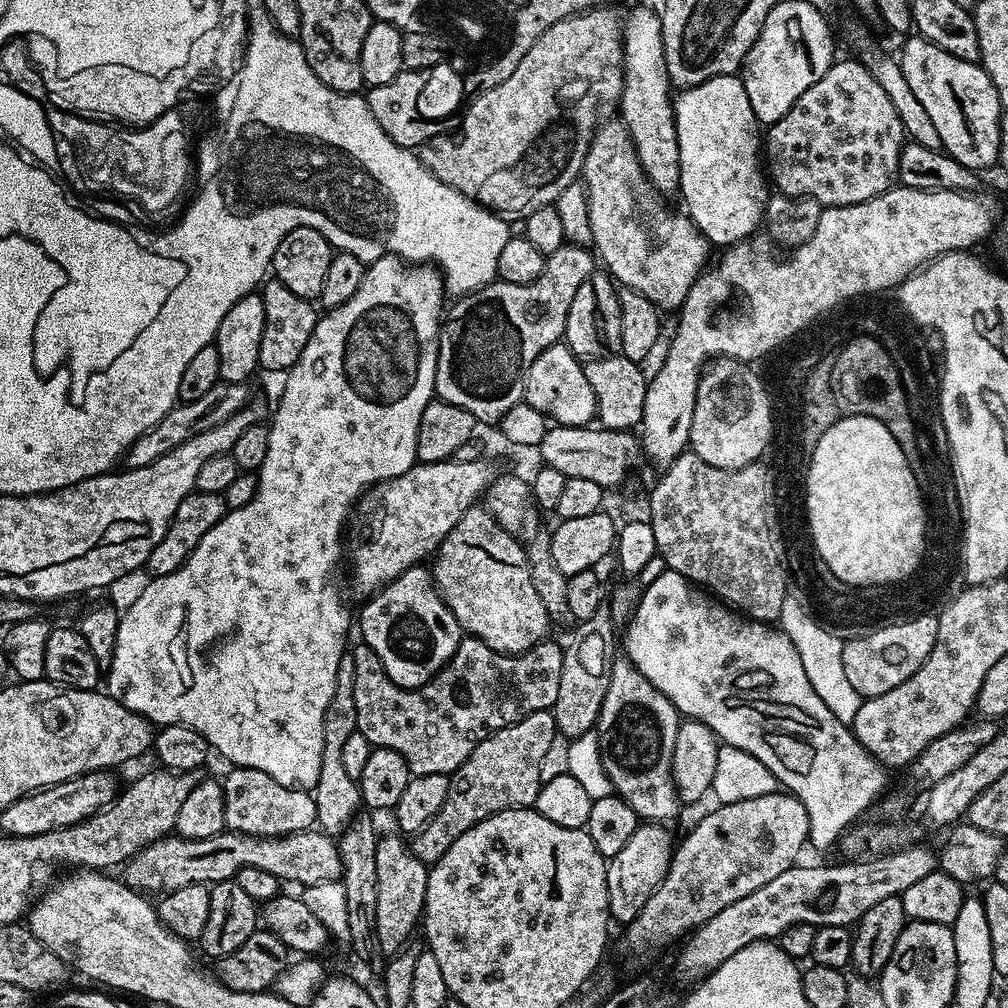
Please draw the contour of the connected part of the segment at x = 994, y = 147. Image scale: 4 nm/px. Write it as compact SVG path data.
M919 34L909 35L905 40L908 41L898 51L900 69L926 114L930 114L930 122L938 129L943 151L973 170L995 165L1000 159L1002 105L984 67L975 60L963 60L942 50L942 46Z

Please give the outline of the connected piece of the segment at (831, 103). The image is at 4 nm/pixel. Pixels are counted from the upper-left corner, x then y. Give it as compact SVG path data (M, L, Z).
M837 59L832 63L830 70L826 70L826 74L822 74L822 78L818 78L818 82L814 82L814 86L810 86L810 90L806 90L806 94L802 94L802 98L798 98L798 102L794 102L794 106L790 106L790 110L786 110L784 116L778 118L778 122L774 122L767 129L766 172L770 177L771 187L779 195L809 196L824 208L841 208L842 206L854 206L858 202L866 202L870 198L881 196L883 192L887 192L889 188L897 183L900 170L900 151L904 149L906 143L902 118L898 118L898 110L894 110L894 102L890 102L886 90L882 90L882 86L878 86L878 78L874 78L874 74L870 74L870 70L866 70L866 66L862 66L859 59L851 59Z

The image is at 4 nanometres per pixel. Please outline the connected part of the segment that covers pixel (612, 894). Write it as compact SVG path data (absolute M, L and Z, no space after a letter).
M651 822L641 823L634 830L634 834L630 834L630 842L626 842L626 846L622 846L622 850L618 850L618 854L614 854L607 861L608 914L621 926L632 923L634 917L642 910L642 906L646 906L650 894L658 890L662 878L666 878L672 861L674 840L671 840L664 831L663 827Z

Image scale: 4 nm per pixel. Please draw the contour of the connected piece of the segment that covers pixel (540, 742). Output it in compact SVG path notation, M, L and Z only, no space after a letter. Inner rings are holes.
M543 708L490 734L482 742L478 742L478 746L474 746L470 758L466 758L466 762L462 762L462 766L458 766L455 772L451 773L450 790L446 794L446 802L442 802L442 810L438 810L438 814L434 814L434 818L430 818L430 822L422 831L411 837L410 847L416 857L423 864L434 865L438 862L438 858L442 858L442 854L446 854L446 850L450 850L450 846L454 846L454 842L458 842L458 838L462 838L462 834L466 834L466 830L470 830L470 826L474 826L502 810L533 807L541 787L539 770L542 758L545 757L546 750L549 749L550 742L554 741L557 732L554 712Z

